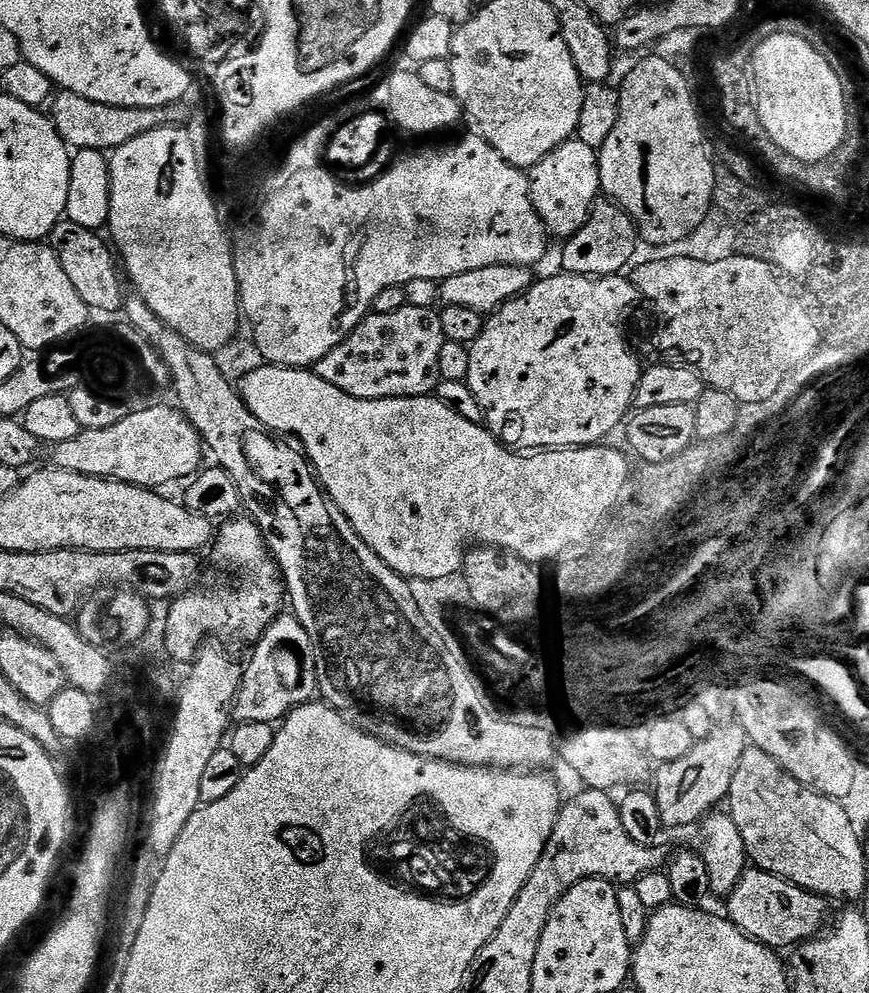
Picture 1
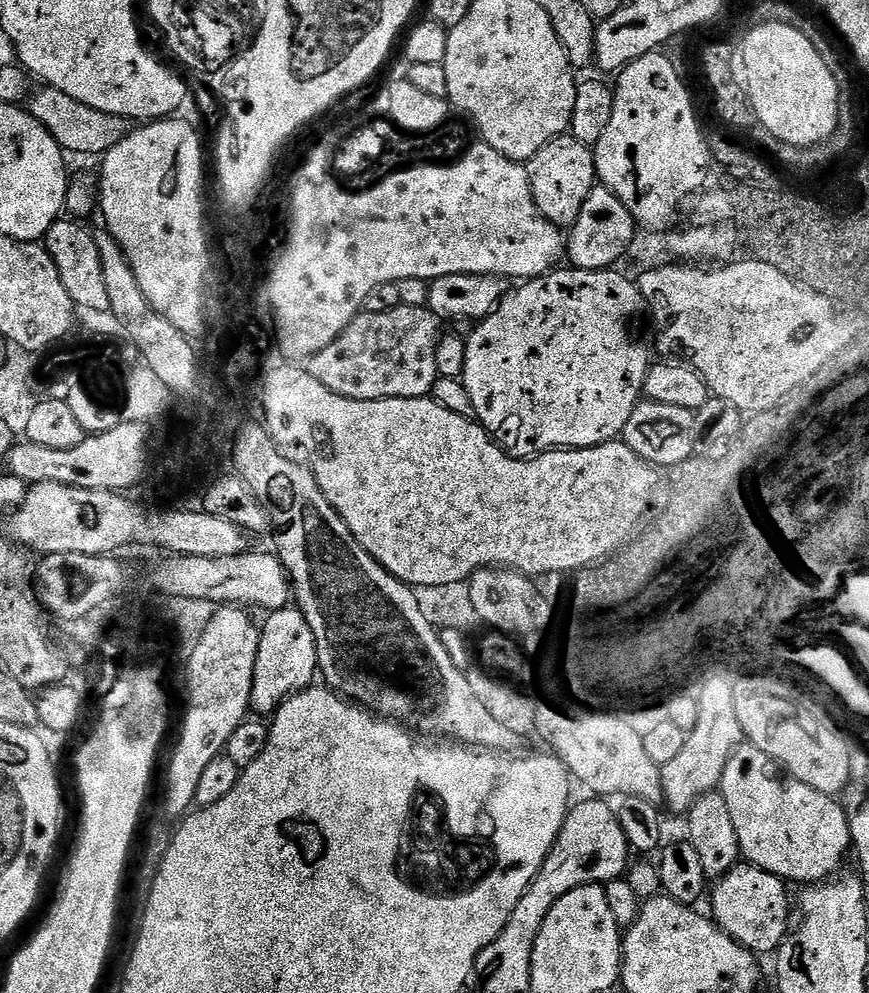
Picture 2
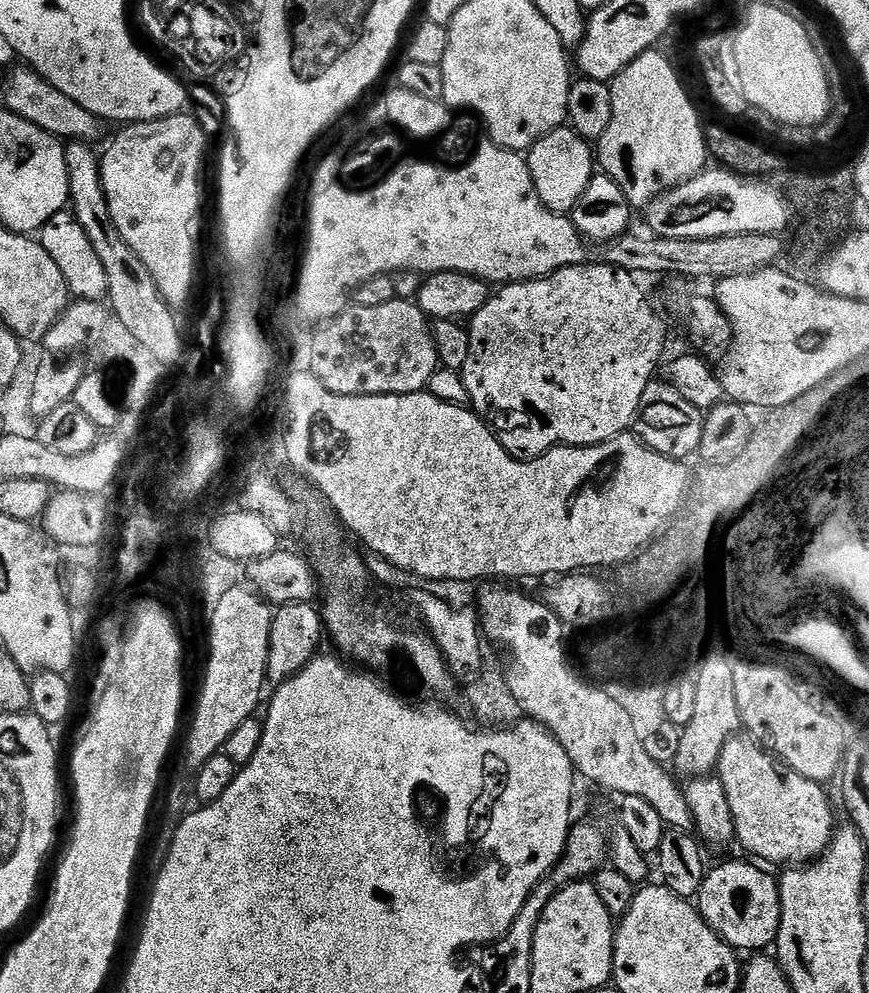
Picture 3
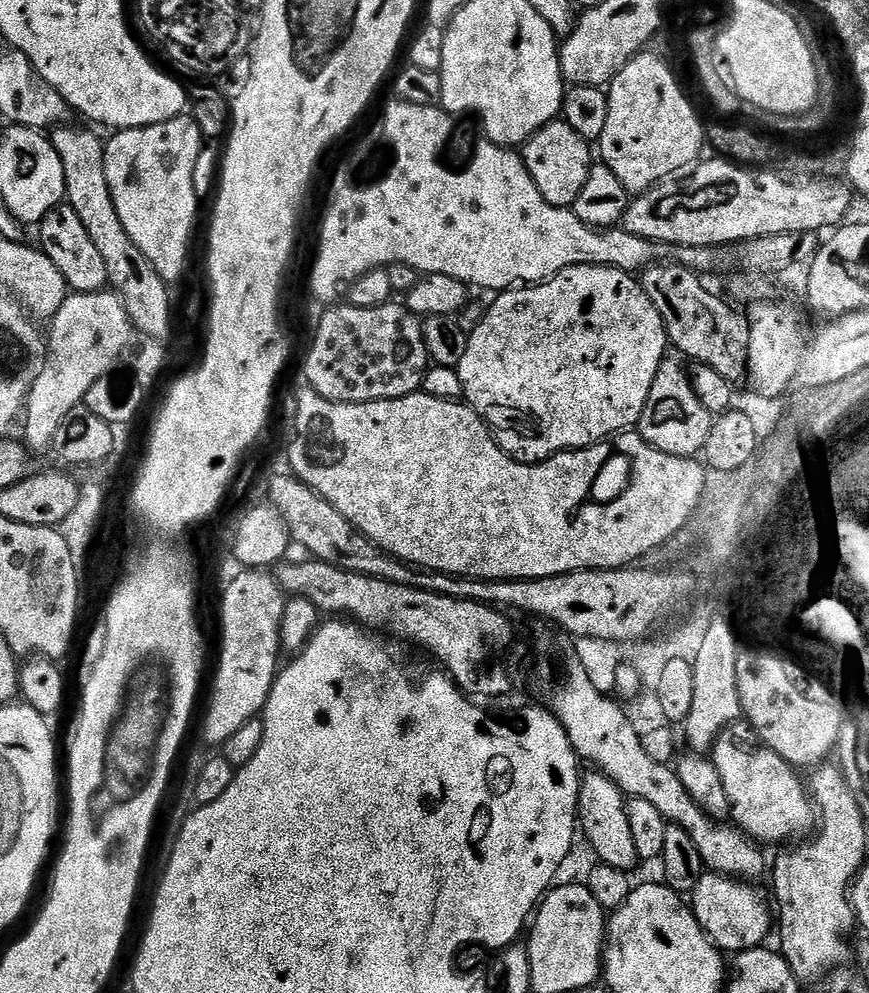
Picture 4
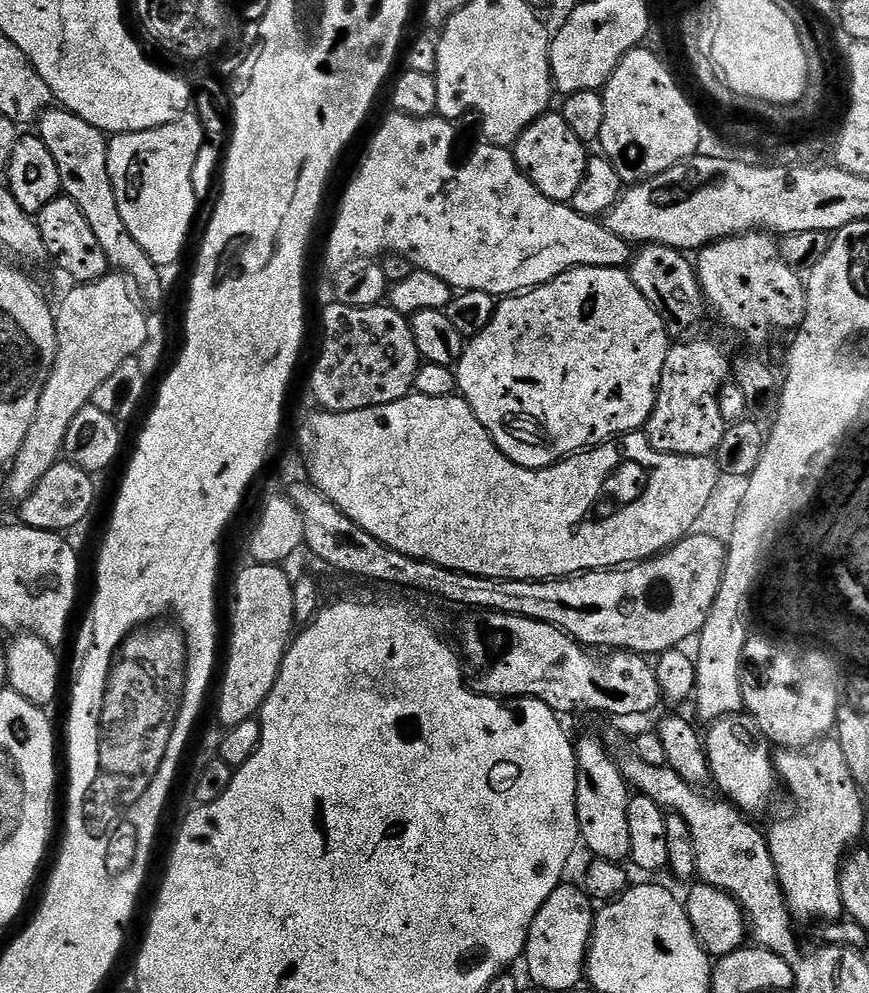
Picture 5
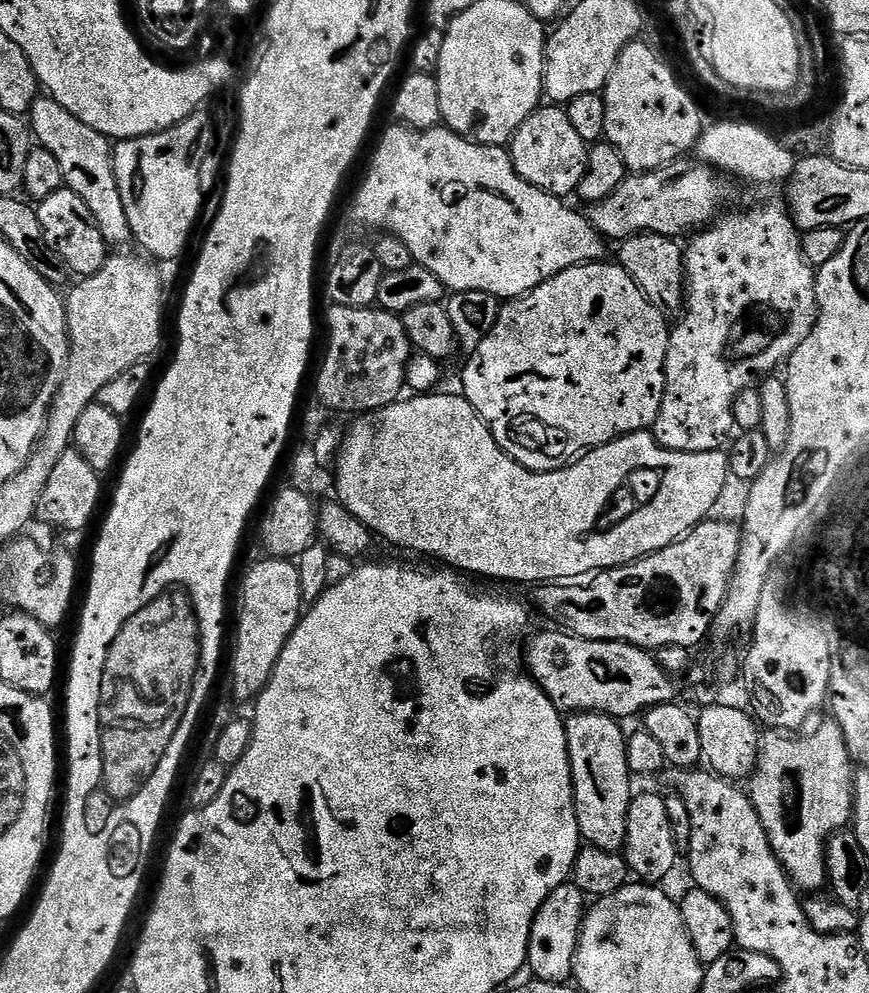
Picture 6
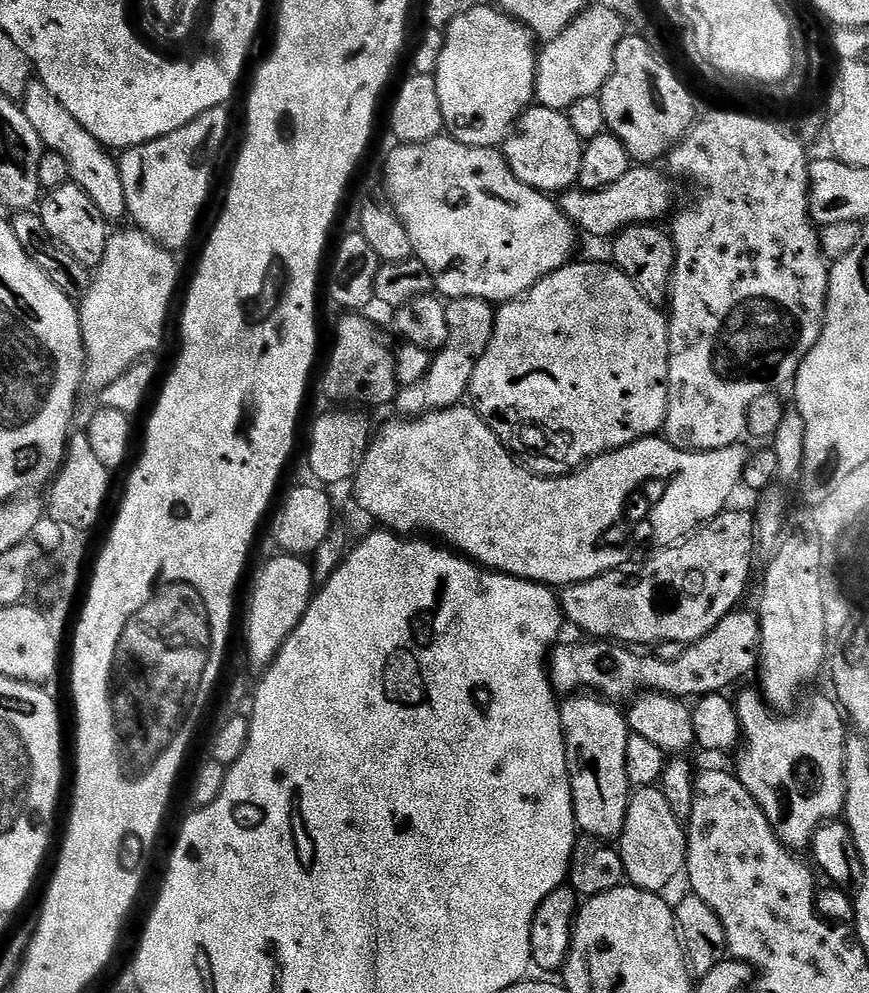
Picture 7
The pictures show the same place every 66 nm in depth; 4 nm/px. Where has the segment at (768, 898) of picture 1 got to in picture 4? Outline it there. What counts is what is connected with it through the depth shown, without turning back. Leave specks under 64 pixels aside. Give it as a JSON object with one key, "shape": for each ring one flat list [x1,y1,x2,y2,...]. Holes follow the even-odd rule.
{"shape":[[705,871,704,877,698,882,698,886,694,886,694,890,690,894,690,903,692,912,698,918,698,922,702,926,702,930,712,940,712,943,720,949,724,954,735,954,737,952,745,952,751,948,761,947,765,943,764,940,768,936,768,931,774,928,774,912,768,904,755,892,751,883,743,880,735,879,731,876,720,876,717,872]]}

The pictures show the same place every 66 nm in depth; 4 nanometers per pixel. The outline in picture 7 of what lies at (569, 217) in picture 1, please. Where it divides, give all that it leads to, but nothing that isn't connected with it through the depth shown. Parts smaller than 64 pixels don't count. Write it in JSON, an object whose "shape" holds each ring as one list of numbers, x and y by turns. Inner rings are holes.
{"shape":[[539,106,528,107,504,139,502,151,514,178,539,192,563,194,580,179,584,141,578,138,564,112]]}

